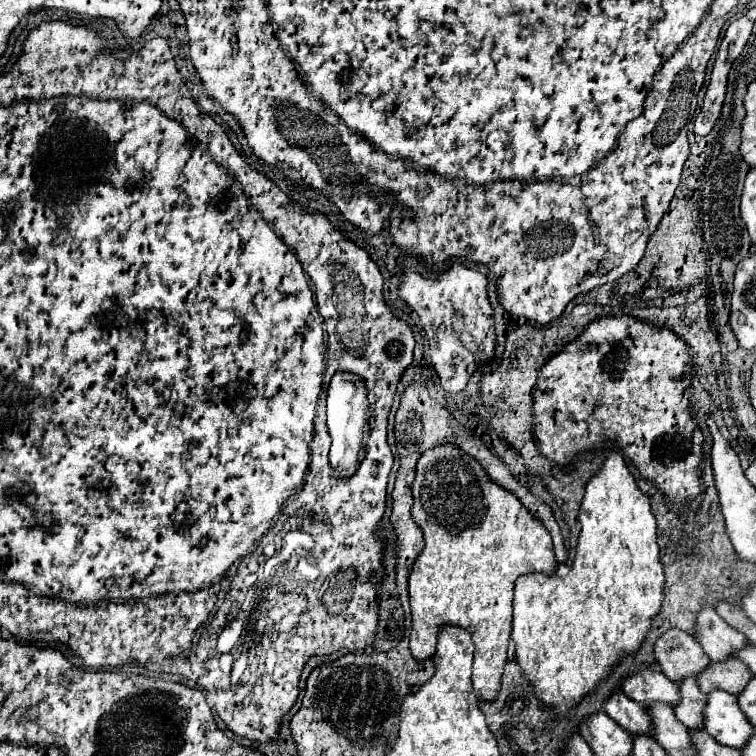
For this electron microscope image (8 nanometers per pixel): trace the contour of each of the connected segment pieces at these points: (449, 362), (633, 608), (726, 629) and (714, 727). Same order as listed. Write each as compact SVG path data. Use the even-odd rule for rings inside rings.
M453 264L449 272L441 274L439 278L421 278L417 272L407 272L405 280L401 282L399 288L399 298L407 302L411 310L415 310L421 318L421 326L427 332L429 338L429 356L435 372L441 378L441 386L457 394L465 388L467 380L471 378L473 370L477 368L479 362L485 362L493 354L493 342L495 342L495 328L493 328L493 310L487 300L487 278L471 270L463 264ZM460 331L468 332L473 336L473 342L477 346L477 354L470 352L461 345Z
M611 450L605 458L605 462L601 464L601 468L595 472L593 478L589 478L587 486L585 486L585 494L583 494L583 502L581 502L581 508L579 508L579 522L581 522L581 534L579 534L579 540L577 540L577 552L575 552L575 558L573 558L573 564L567 572L567 576L559 578L559 574L543 574L543 572L533 572L533 574L525 574L525 576L519 576L517 582L515 582L515 600L513 600L513 642L515 642L515 658L521 666L521 670L527 674L527 678L531 680L533 688L535 688L535 694L537 698L545 704L545 706L551 706L555 710L569 710L571 706L575 706L589 690L595 688L595 684L599 680L603 680L611 666L619 662L619 658L623 654L629 654L629 652L635 652L647 630L649 630L649 624L651 624L651 618L659 612L661 608L661 602L663 602L663 582L665 582L665 576L663 576L663 568L661 568L661 562L659 562L659 546L657 546L657 526L655 526L655 516L651 512L651 502L649 502L649 496L643 494L633 478L633 474L629 472L623 456L615 450Z
M701 606L701 612L695 616L695 640L713 662L725 660L747 644L745 636L719 618L711 606Z
M723 690L707 694L707 702L703 706L703 730L719 744L739 750L753 734L753 726L737 706L737 696Z

